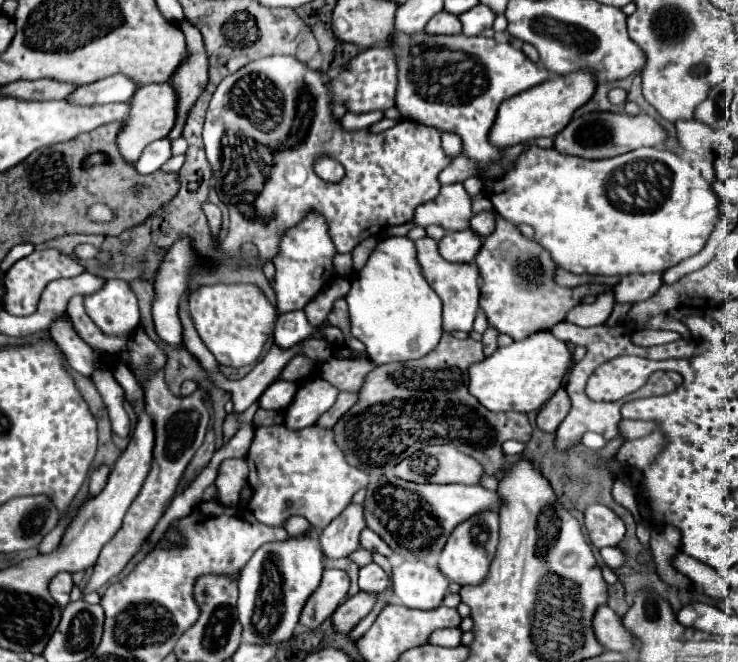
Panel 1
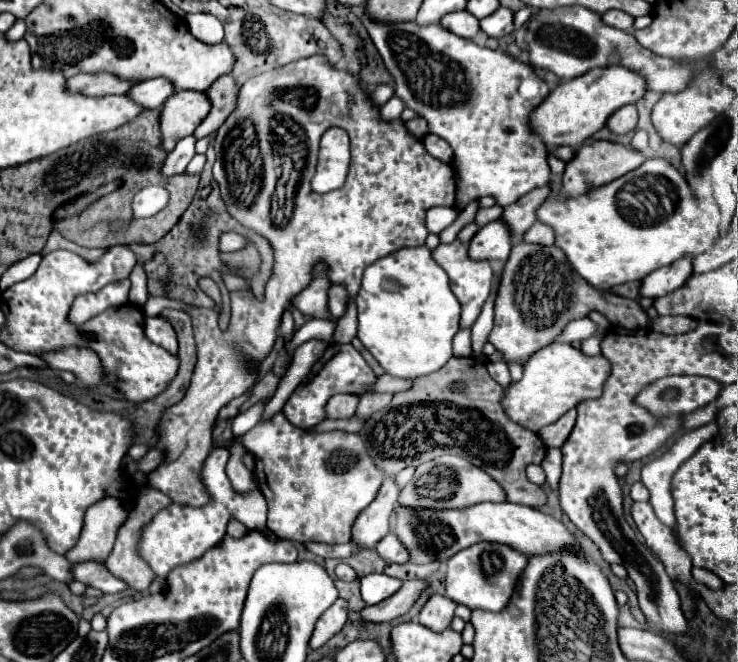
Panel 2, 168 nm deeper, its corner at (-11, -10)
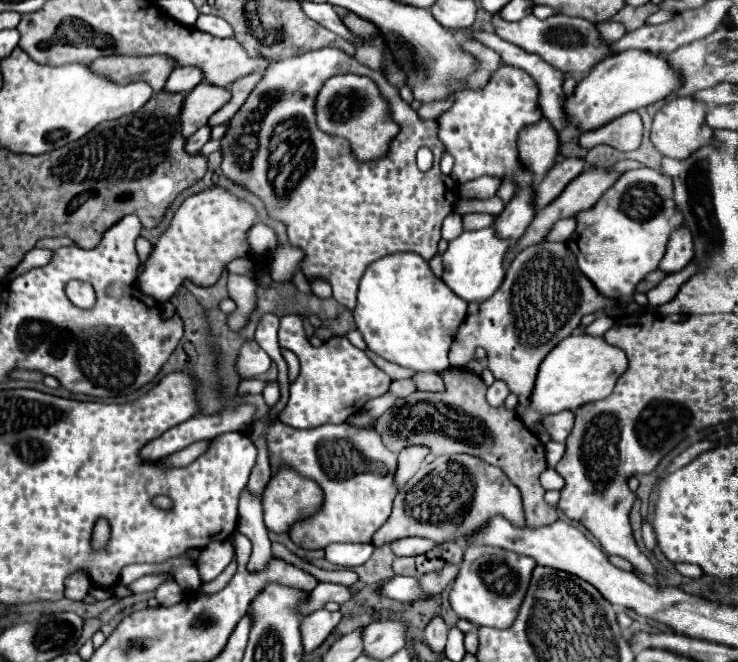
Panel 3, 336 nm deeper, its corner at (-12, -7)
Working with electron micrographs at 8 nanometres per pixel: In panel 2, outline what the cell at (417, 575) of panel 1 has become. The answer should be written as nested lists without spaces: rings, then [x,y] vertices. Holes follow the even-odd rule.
[[[431,596],[429,602],[423,606],[421,614],[419,614],[419,624],[427,626],[433,632],[443,632],[445,628],[449,628],[451,620],[453,620],[453,612],[455,612],[455,602],[451,602],[445,596]]]

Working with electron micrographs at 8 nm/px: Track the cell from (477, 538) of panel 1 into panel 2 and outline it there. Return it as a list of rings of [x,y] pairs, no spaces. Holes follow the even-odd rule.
[[[479,542],[469,546],[447,562],[447,598],[451,598],[455,604],[467,606],[469,610],[499,612],[503,606],[507,606],[511,594],[515,592],[515,582],[519,580],[527,562],[527,556],[521,556],[503,544]]]

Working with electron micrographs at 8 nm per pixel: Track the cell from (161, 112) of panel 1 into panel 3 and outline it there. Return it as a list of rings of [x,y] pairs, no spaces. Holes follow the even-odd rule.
[[[198,83],[186,97],[180,109],[182,137],[188,139],[194,131],[204,127],[214,111],[226,105],[230,99],[228,89],[212,87],[210,83]]]

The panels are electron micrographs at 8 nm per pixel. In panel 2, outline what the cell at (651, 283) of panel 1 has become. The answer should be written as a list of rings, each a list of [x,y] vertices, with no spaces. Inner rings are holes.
[[[681,258],[679,262],[673,262],[671,266],[663,266],[663,268],[651,272],[647,278],[643,278],[641,296],[659,298],[659,296],[665,296],[665,294],[677,290],[679,286],[683,286],[683,282],[693,274],[691,262],[693,262],[693,258]]]

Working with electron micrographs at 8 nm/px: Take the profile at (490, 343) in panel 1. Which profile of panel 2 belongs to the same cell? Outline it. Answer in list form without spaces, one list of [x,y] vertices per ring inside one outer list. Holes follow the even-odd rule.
[[[489,362],[487,370],[491,374],[491,378],[495,378],[495,382],[499,382],[503,388],[509,388],[511,384],[511,376],[509,376],[509,368],[505,362]]]

